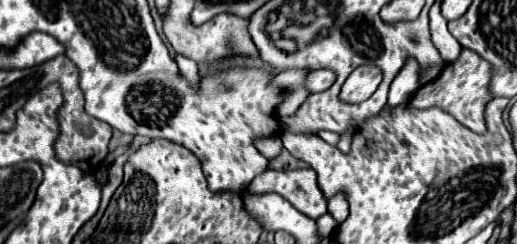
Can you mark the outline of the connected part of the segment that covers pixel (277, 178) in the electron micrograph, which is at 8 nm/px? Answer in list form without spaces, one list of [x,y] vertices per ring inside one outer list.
[[[268,168],[250,182],[250,190],[276,192],[308,218],[318,218],[320,214],[326,212],[326,200],[320,194],[314,172]]]

